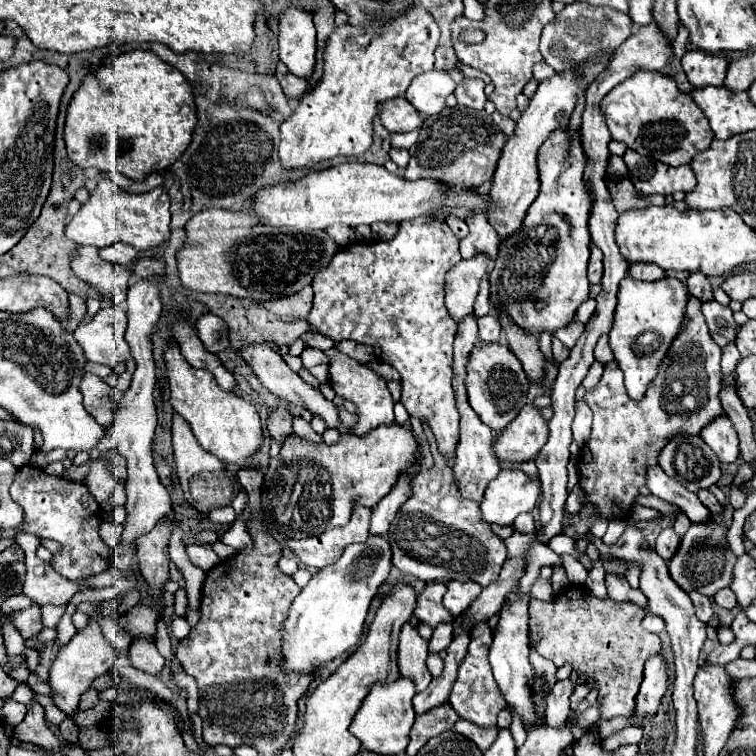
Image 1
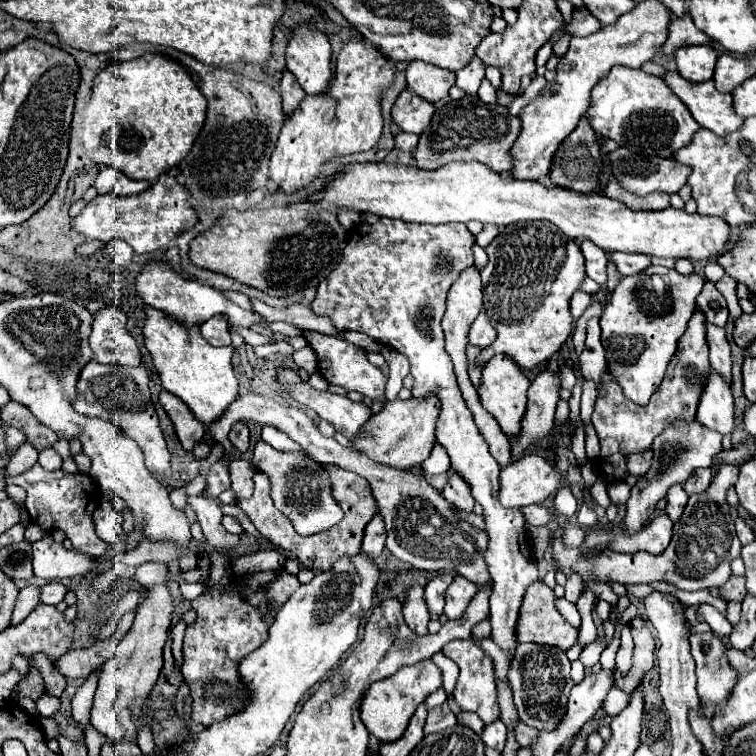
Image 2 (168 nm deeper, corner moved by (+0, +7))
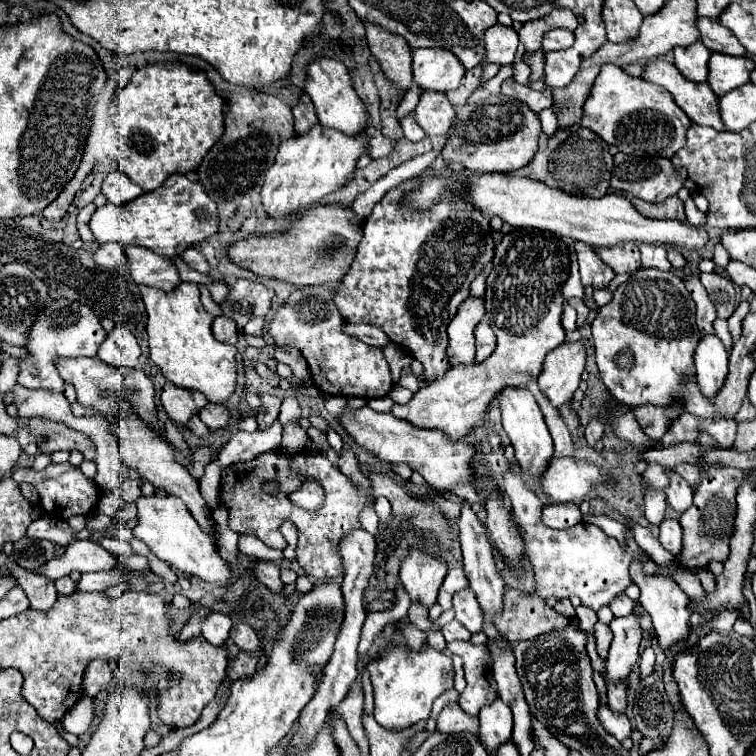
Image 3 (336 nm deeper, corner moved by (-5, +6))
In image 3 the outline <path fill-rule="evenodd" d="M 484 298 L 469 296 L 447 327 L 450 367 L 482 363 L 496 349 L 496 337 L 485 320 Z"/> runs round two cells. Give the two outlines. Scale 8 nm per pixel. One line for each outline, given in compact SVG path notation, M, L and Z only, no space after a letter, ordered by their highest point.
M469 296L459 305L455 317L447 327L446 354L450 367L471 365L476 362L474 329L485 316L484 298Z
M485 319L480 321L474 329L476 339L476 363L482 363L496 349L496 337L491 326Z

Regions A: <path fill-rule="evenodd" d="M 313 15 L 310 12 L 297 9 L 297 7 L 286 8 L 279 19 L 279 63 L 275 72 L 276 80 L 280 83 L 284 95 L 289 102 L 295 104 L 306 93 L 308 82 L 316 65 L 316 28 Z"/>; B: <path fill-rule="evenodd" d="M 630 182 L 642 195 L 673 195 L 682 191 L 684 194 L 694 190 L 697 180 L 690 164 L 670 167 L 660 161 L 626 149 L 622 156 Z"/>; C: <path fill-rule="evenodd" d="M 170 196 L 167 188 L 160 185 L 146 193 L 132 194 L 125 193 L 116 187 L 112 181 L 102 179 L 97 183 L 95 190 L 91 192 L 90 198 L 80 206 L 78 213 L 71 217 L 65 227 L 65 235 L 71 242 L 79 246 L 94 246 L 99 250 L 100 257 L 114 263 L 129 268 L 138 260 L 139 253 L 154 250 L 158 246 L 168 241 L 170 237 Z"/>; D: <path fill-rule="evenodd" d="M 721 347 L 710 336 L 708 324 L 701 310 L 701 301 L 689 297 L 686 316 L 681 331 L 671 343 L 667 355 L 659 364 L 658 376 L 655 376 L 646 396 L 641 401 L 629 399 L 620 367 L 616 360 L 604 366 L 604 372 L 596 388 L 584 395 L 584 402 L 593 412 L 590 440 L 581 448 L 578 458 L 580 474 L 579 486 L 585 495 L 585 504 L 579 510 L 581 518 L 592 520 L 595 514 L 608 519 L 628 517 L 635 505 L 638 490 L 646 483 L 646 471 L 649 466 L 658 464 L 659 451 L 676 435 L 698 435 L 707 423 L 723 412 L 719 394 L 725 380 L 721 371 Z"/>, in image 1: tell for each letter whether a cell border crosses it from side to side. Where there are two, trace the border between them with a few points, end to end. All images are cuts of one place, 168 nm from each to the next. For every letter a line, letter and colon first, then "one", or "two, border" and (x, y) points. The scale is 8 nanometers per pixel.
A: two, border (279, 62), (292, 74), (308, 80)
B: one
C: two, border (99, 250), (103, 246), (121, 242), (130, 244), (139, 252)
D: one

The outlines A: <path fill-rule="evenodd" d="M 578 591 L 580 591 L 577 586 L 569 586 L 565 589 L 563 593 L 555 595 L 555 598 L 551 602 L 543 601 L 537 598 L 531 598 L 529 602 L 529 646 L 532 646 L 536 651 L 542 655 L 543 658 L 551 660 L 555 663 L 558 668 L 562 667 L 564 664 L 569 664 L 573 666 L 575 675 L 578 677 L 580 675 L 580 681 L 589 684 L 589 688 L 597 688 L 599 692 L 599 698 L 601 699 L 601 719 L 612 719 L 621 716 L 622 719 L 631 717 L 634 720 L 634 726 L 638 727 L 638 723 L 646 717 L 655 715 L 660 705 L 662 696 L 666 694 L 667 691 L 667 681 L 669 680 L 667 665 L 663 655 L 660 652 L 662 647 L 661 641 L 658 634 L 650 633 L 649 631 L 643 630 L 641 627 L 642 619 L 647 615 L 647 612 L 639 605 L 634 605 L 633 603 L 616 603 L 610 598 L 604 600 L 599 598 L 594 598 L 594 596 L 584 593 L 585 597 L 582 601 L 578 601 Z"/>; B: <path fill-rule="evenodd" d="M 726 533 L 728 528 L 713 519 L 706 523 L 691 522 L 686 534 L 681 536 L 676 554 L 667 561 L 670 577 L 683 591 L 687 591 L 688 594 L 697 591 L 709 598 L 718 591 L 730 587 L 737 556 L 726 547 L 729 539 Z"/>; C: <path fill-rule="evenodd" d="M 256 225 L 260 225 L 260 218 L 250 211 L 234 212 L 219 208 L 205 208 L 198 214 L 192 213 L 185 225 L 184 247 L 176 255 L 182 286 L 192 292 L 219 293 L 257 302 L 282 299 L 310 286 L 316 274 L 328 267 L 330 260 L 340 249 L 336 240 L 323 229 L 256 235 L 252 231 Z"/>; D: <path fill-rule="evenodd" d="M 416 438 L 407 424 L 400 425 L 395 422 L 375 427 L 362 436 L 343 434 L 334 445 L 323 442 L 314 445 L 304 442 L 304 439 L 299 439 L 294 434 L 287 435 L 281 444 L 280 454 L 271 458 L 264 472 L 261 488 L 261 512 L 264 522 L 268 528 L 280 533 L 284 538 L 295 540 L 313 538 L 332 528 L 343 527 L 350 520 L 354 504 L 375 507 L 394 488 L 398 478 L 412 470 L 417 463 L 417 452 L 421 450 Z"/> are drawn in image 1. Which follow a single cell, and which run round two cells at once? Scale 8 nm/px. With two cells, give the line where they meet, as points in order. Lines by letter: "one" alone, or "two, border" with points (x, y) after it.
A: two, border (660, 653), (657, 652), (652, 655), (644, 663), (642, 680), (635, 695), (632, 716)
B: one
C: one
D: one

